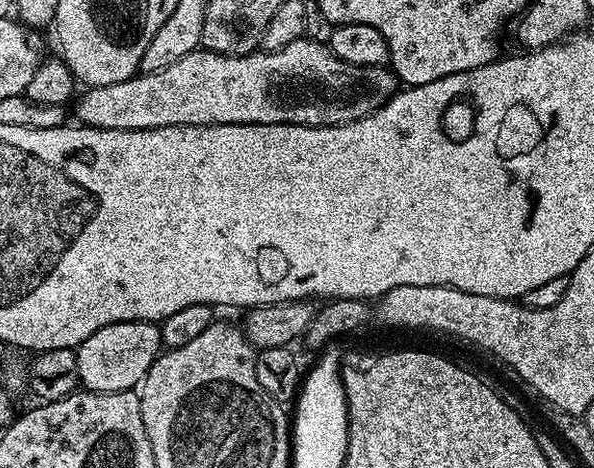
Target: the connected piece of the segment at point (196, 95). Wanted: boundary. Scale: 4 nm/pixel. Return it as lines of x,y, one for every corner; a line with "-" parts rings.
304,37
293,41
293,45
285,45
285,49
276,51
264,51
256,49
249,55
222,55
197,49
193,53
185,53
181,61
173,61
173,65
165,65
165,69
157,69
157,73
148,75
137,73
131,79
117,81
117,85
105,85
104,87
87,87
84,95
78,96
73,107
75,115
80,124
84,127
96,127
104,131
105,129
121,129
122,131
144,131
145,129
157,129
158,127
208,127
214,123
252,123
253,125
273,125
274,123
292,123
293,125
305,125
306,127
336,127
357,121
369,113
373,113
385,101
389,101
397,90
397,80
395,72
387,67
361,67
359,65
349,65
335,56
330,46
326,42
318,43
315,39

